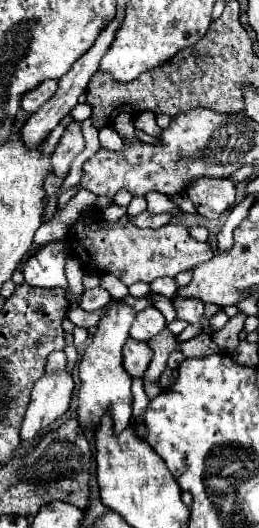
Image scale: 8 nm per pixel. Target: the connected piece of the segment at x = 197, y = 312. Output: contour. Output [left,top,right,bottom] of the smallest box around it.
[173,297,207,325]

